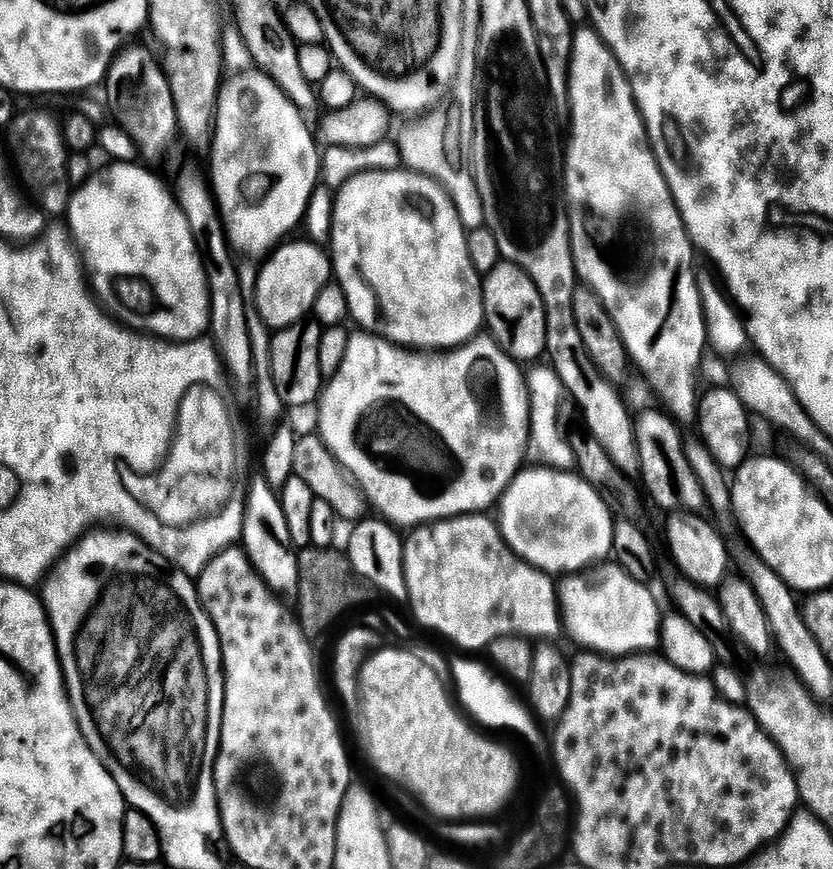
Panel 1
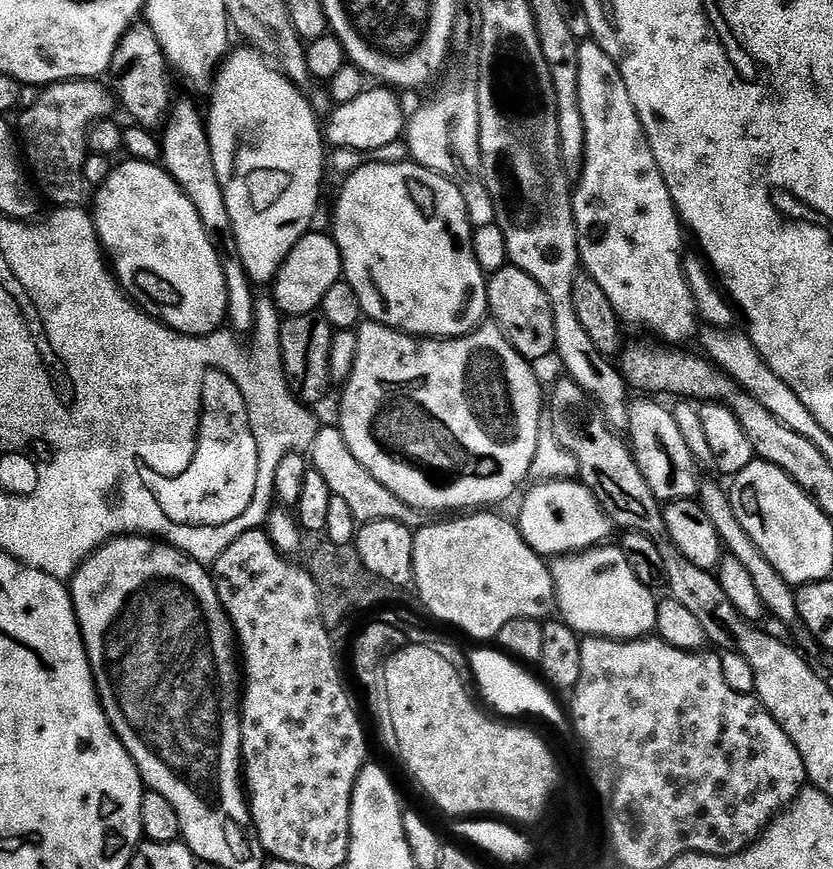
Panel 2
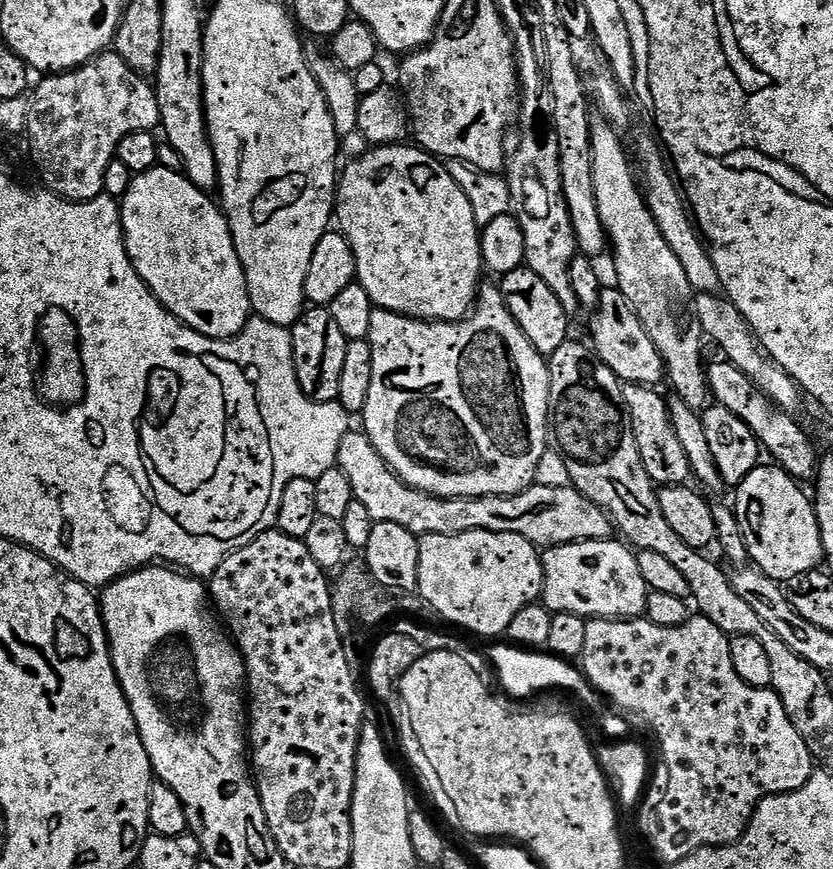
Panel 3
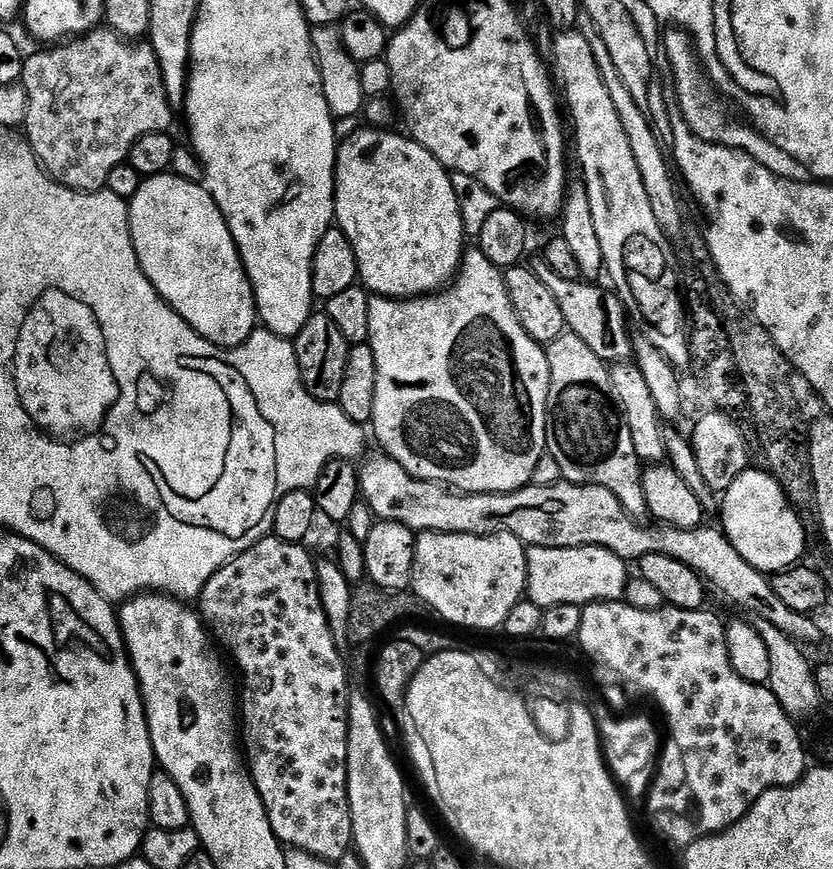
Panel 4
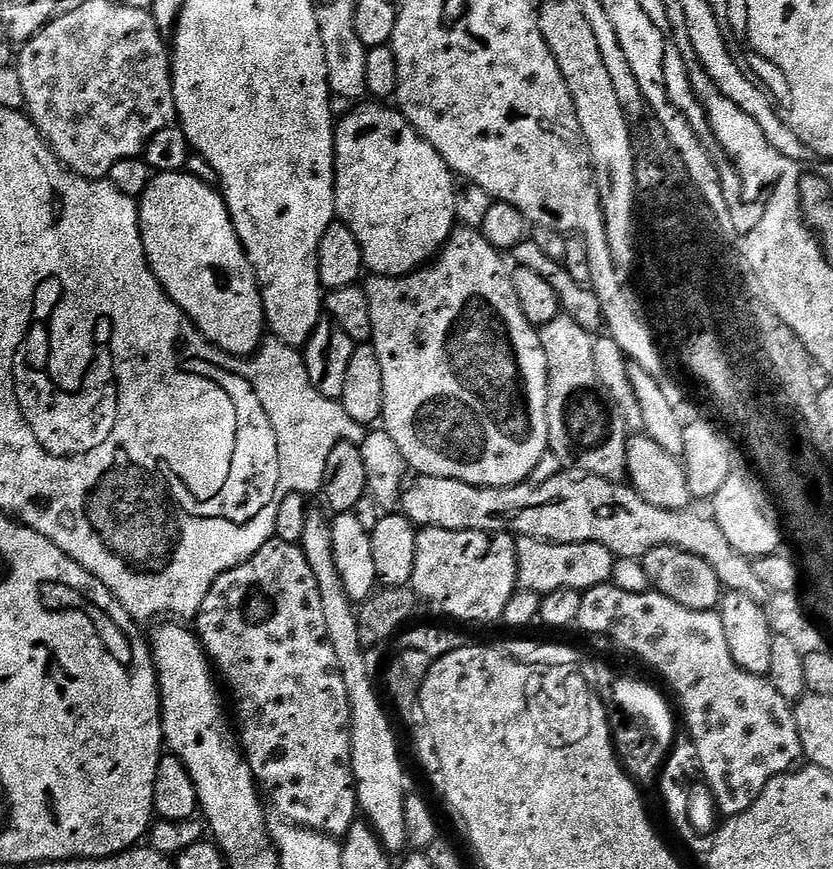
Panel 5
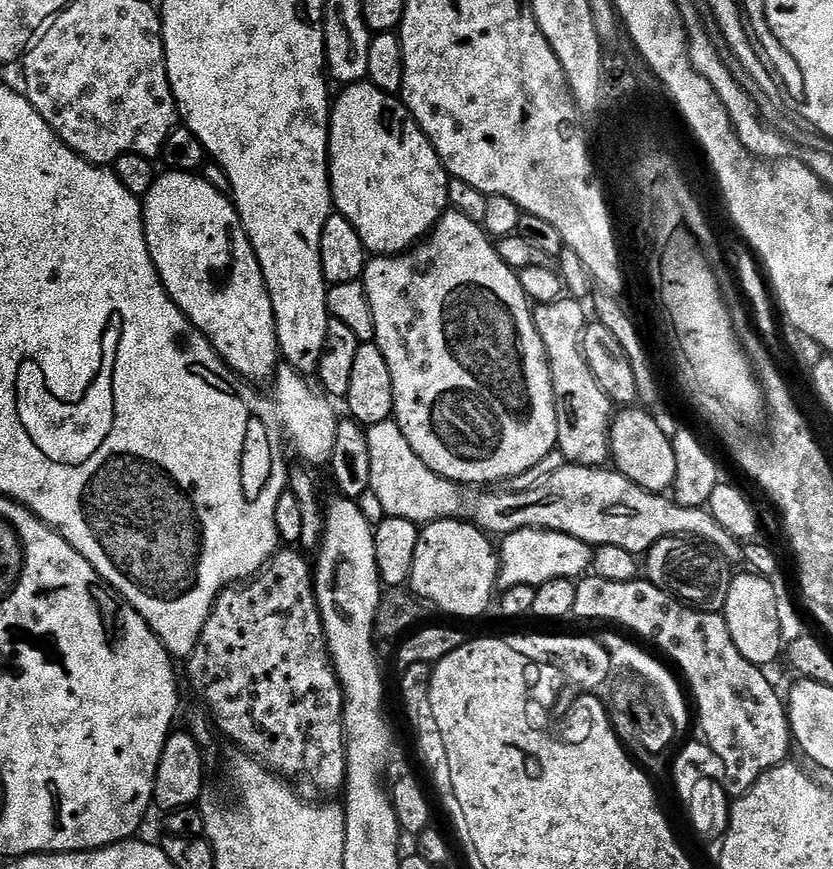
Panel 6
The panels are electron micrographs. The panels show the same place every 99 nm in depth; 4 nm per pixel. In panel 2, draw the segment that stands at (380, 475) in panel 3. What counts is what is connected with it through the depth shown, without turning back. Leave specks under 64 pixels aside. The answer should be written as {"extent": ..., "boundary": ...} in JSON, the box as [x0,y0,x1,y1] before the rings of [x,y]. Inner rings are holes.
{"extent":[310,427,417,525],"boundary":[[[321,427],[317,434],[315,446],[310,452],[312,464],[316,467],[315,475],[324,481],[329,493],[341,500],[343,507],[352,512],[355,519],[360,522],[371,522],[374,520],[396,520],[401,524],[415,525],[417,513],[408,505],[401,502],[397,496],[390,494],[386,486],[374,479],[364,469],[362,462],[350,454],[350,450],[344,444],[344,438],[335,427]]]}

